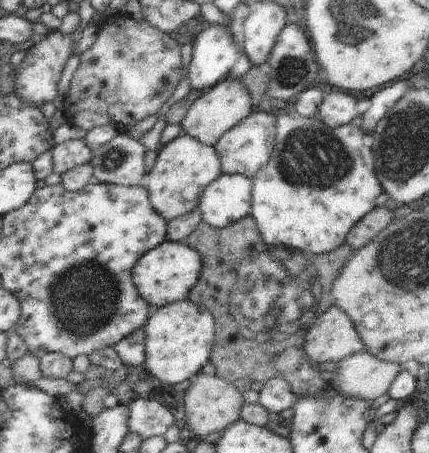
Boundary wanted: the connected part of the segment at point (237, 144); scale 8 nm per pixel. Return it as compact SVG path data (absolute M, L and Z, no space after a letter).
M269 112L250 113L244 120L225 132L214 148L219 154L221 172L225 175L238 173L253 178L255 174L268 164L276 138L277 117Z

